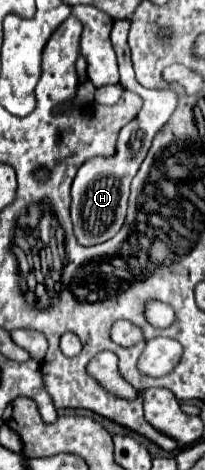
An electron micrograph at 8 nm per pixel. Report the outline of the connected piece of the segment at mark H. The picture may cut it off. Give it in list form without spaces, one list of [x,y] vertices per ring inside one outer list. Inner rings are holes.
[[[115,21],[113,31],[111,31],[111,41],[113,49],[117,53],[120,83],[129,91],[139,95],[143,99],[143,109],[133,121],[133,127],[123,127],[117,137],[117,151],[111,157],[97,155],[87,159],[73,181],[71,187],[71,219],[73,219],[73,229],[75,237],[81,245],[97,245],[107,239],[111,239],[125,221],[125,211],[127,211],[127,199],[129,199],[129,185],[131,179],[135,177],[141,161],[145,159],[153,135],[167,123],[169,117],[175,111],[178,96],[171,89],[150,90],[141,86],[135,77],[129,45],[127,45],[127,33],[129,33],[129,21]]]

